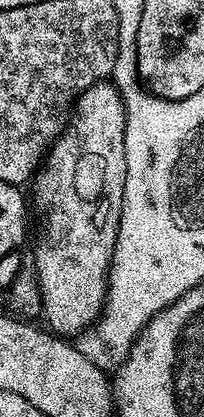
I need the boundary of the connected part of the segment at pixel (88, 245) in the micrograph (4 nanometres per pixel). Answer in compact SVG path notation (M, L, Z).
M101 82L92 88L88 88L82 95L76 99L76 106L72 110L72 119L68 121L68 125L64 127L64 132L55 142L52 143L52 147L48 149L47 156L44 157L44 163L40 165L34 179L31 181L30 189L32 188L32 196L30 192L30 200L36 203L36 212L40 215L40 237L36 240L36 261L34 261L34 267L36 269L36 280L40 284L40 302L38 305L39 311L44 311L43 323L47 325L49 329L55 335L61 338L75 338L82 332L87 332L97 320L100 319L101 312L104 311L104 299L108 293L108 271L112 265L112 255L114 254L114 246L116 245L116 239L118 238L118 230L120 229L120 211L122 210L122 198L124 197L124 191L126 190L126 114L124 113L124 100L120 96L120 92L116 89L116 85L111 82Z

